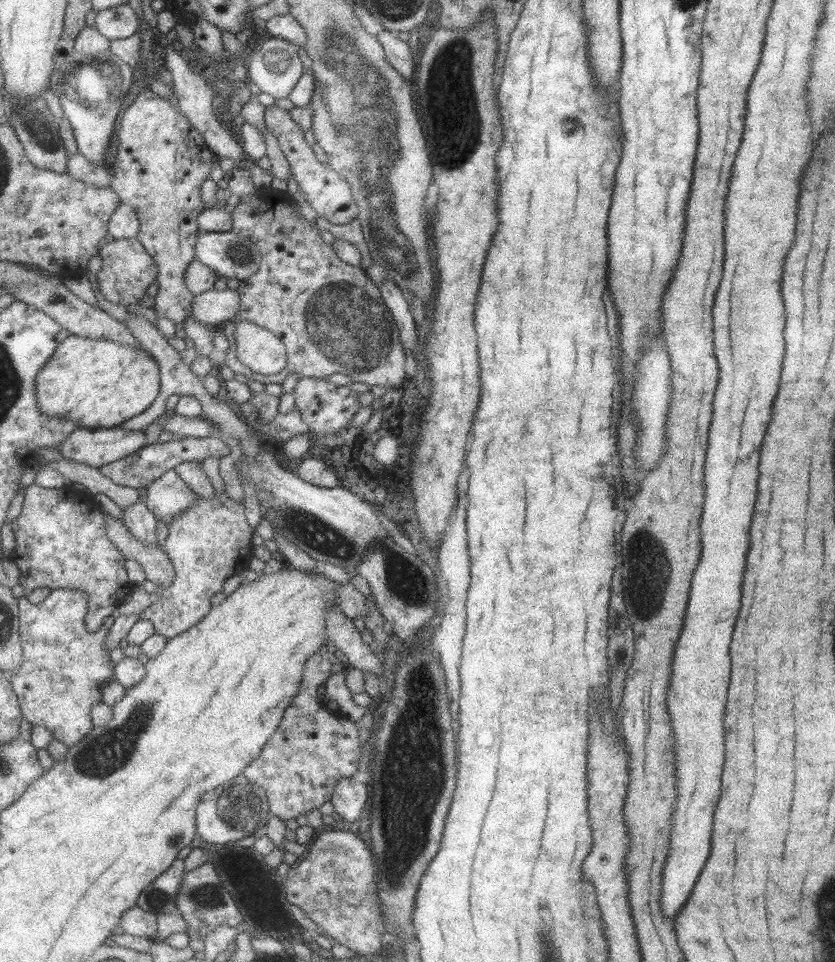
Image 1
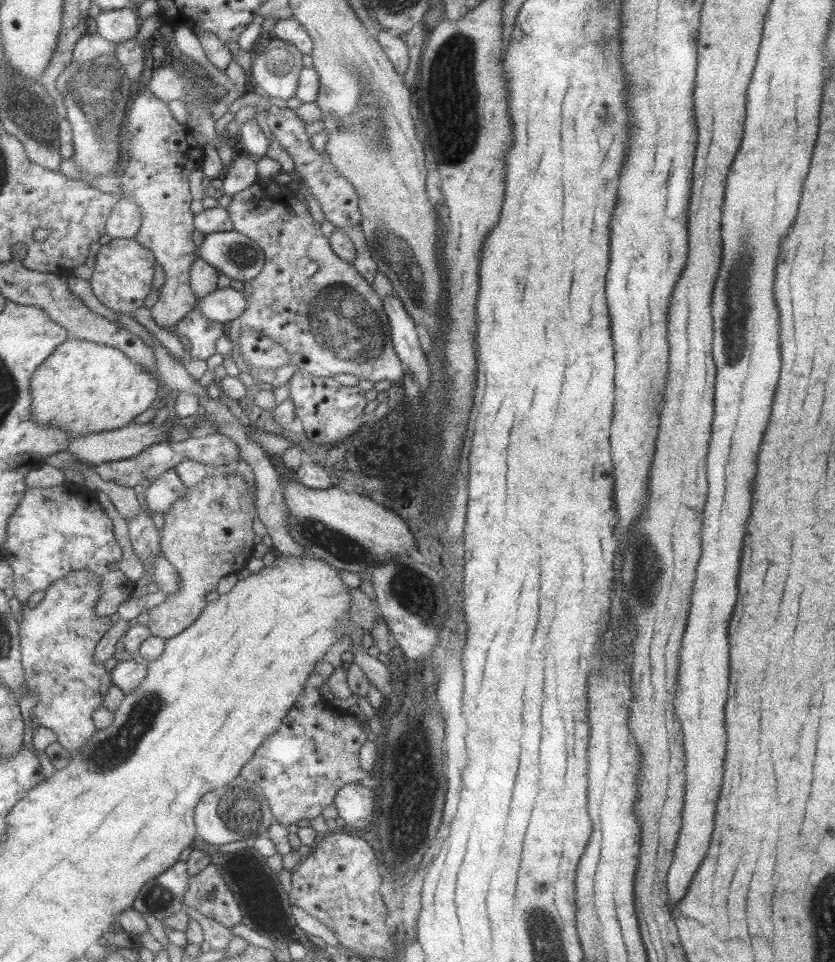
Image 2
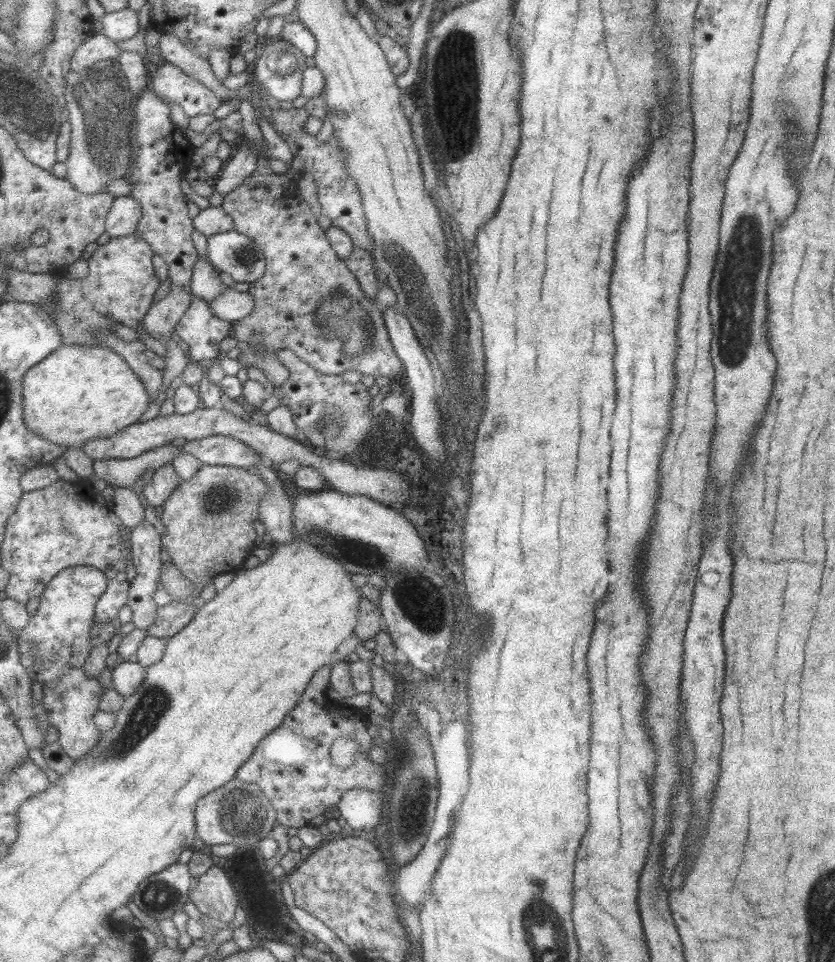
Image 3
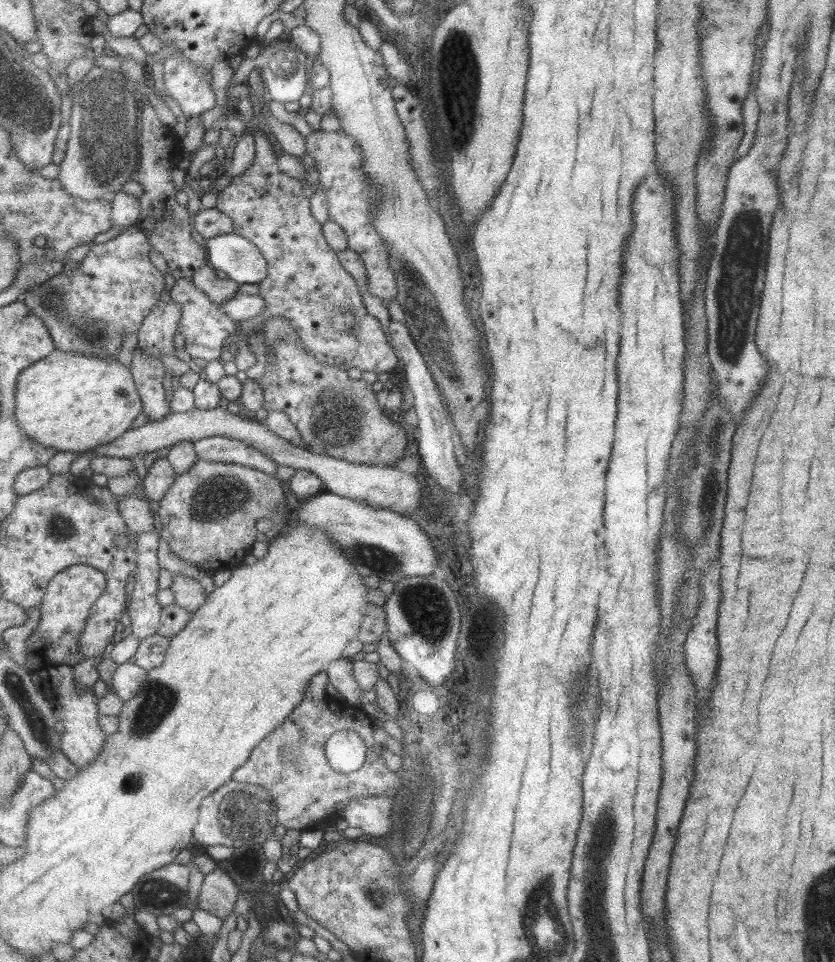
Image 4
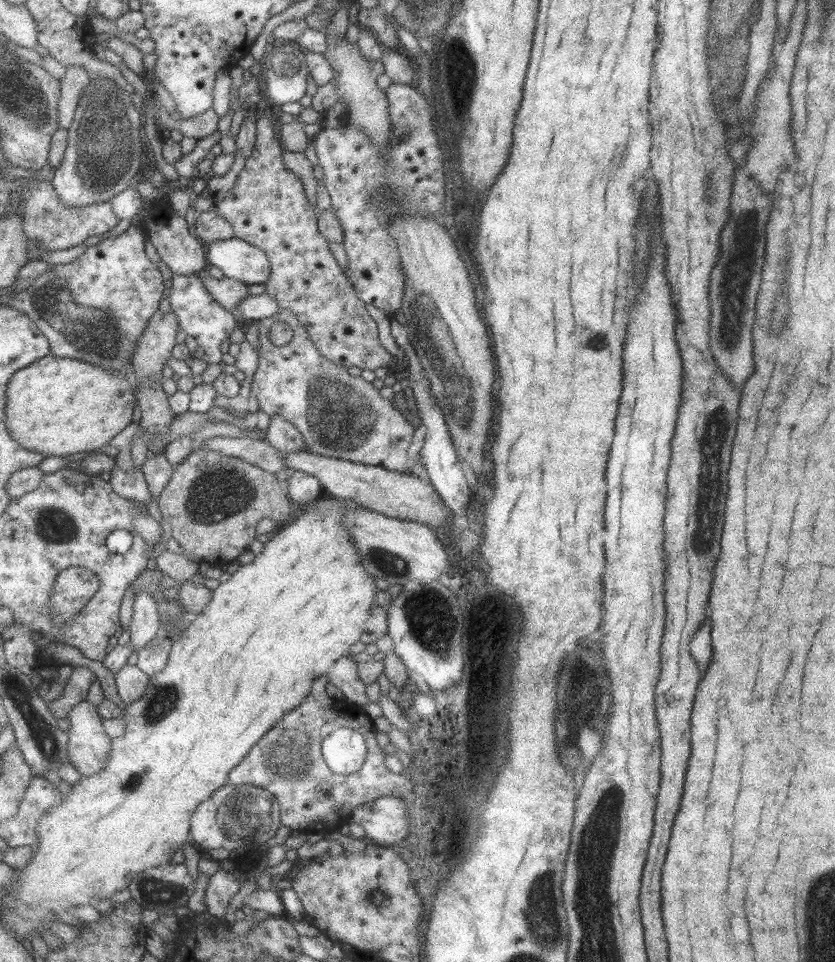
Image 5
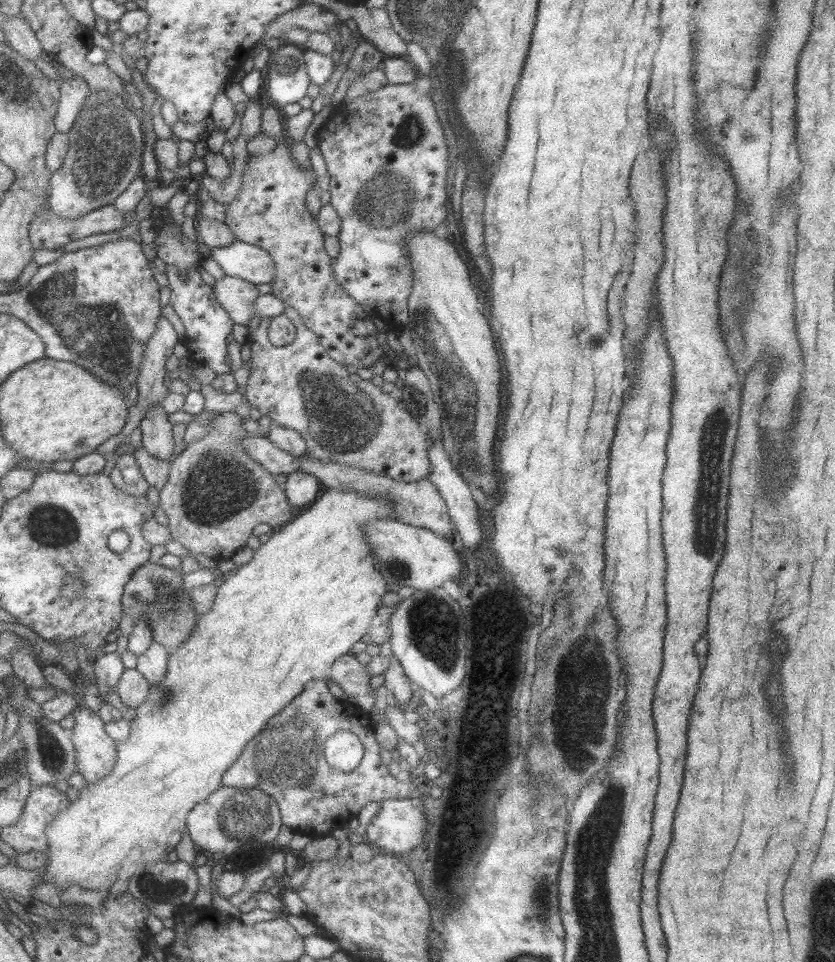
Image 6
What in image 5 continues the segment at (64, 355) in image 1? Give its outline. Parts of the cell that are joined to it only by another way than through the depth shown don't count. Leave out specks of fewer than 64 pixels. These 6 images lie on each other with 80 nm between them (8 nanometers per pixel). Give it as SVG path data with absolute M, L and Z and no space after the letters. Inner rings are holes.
M51 354L19 370L11 378L6 395L6 423L11 436L25 450L45 457L90 452L103 444L107 445L111 438L131 423L133 401L136 399L121 373L109 373L83 361L53 357Z

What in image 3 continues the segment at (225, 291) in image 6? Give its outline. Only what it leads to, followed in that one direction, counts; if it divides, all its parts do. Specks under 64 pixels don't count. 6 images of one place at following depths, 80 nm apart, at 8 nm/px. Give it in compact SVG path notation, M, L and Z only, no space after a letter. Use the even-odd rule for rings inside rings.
M193 230L191 241L197 252L197 262L193 265L190 278L190 292L193 296L211 303L217 296L223 294L228 287L219 279L219 272L209 265L207 260L207 237Z

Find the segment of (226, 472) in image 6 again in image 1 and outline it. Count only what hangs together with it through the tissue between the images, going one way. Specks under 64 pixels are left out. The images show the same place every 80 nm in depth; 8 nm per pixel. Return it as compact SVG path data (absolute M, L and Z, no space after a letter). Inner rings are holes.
M214 491L211 500L197 496L193 504L189 504L185 510L178 512L167 525L167 536L162 551L168 556L174 568L173 582L165 589L159 591L160 597L151 606L145 608L138 614L138 620L148 620L153 627L154 634L171 639L180 632L191 628L209 612L211 596L221 592L221 585L225 578L239 574L247 569L252 558L251 536L254 529L249 527L243 515L243 504L231 500L225 491Z

